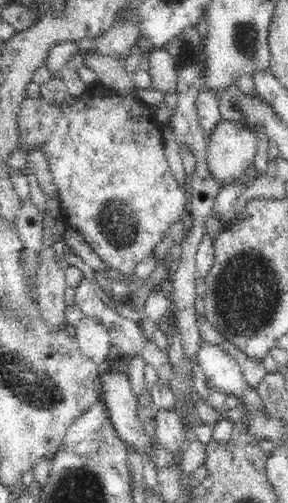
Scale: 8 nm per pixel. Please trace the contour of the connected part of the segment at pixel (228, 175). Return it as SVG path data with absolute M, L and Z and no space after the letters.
M221 120L208 133L207 172L222 187L240 181L257 153L257 135L240 124Z

